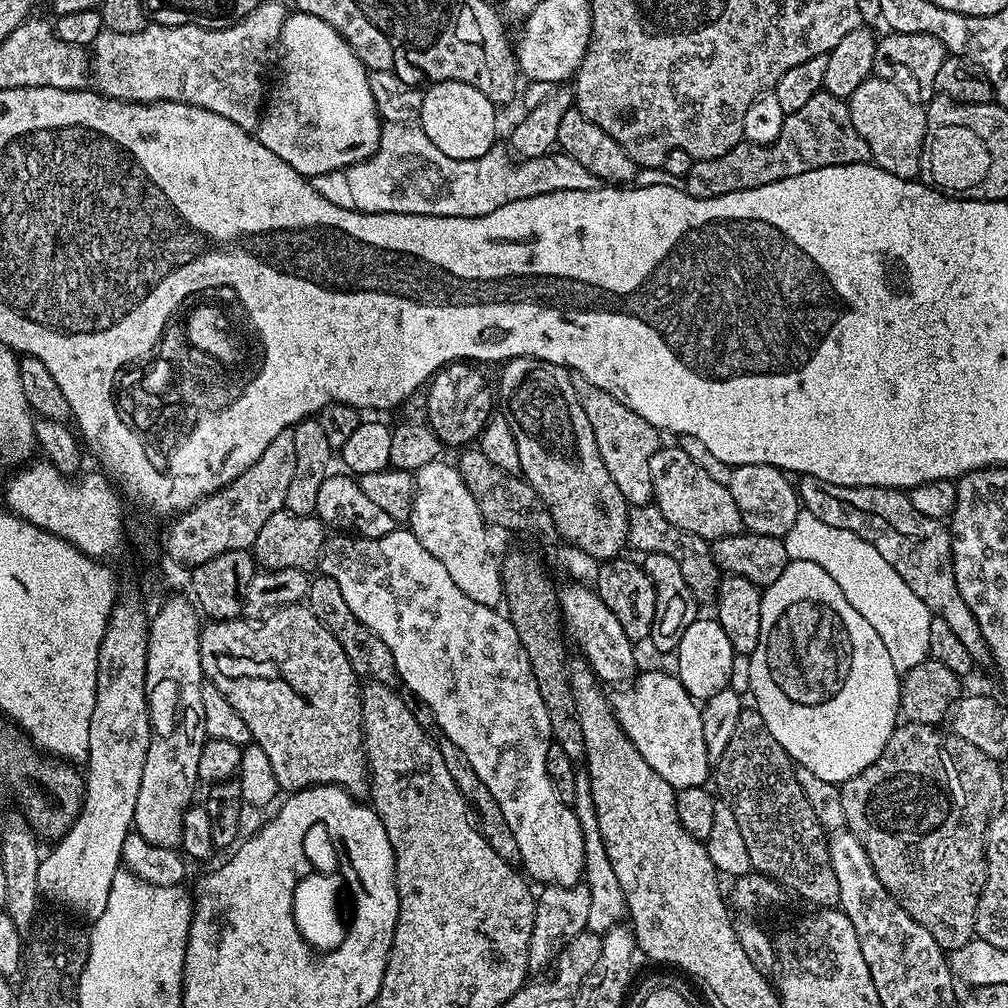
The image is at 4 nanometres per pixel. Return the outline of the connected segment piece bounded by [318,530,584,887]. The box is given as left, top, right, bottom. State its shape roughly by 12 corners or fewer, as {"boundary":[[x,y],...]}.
{"boundary":[[410,530],[319,571],[470,758],[544,886],[582,826],[522,638]]}

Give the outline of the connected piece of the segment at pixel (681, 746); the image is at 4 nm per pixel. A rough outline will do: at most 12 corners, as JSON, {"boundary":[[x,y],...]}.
{"boundary":[[671,671],[611,697],[672,788],[707,785],[701,705]]}

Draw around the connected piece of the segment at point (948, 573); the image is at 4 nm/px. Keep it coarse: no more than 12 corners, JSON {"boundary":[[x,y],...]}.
{"boundary":[[800,476],[803,511],[858,534],[989,659],[952,538],[898,488]]}

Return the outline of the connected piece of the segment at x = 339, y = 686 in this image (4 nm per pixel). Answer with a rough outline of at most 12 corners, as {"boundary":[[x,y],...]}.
{"boundary":[[303,603],[200,630],[285,793],[369,791],[361,677]]}

